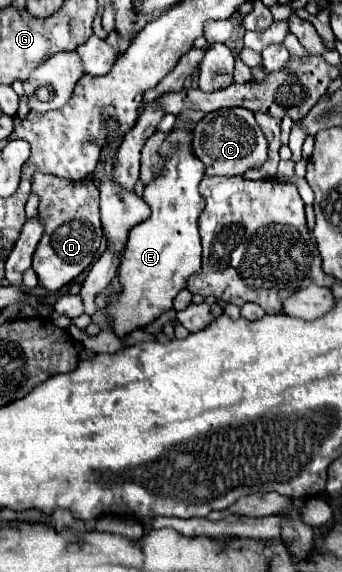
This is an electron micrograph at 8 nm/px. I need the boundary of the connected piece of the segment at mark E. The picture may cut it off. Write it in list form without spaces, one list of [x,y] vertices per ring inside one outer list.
[[[178,126],[178,130],[172,132],[162,144],[162,176],[154,178],[154,182],[144,188],[144,200],[152,214],[128,234],[126,252],[122,254],[118,266],[122,292],[114,298],[108,298],[104,308],[106,320],[120,340],[138,328],[146,328],[162,312],[170,310],[176,294],[186,288],[186,280],[200,272],[202,246],[198,234],[198,216],[202,214],[204,206],[198,192],[198,182],[204,176],[204,168],[202,162],[190,154],[190,138],[192,134],[188,134],[184,126]]]

